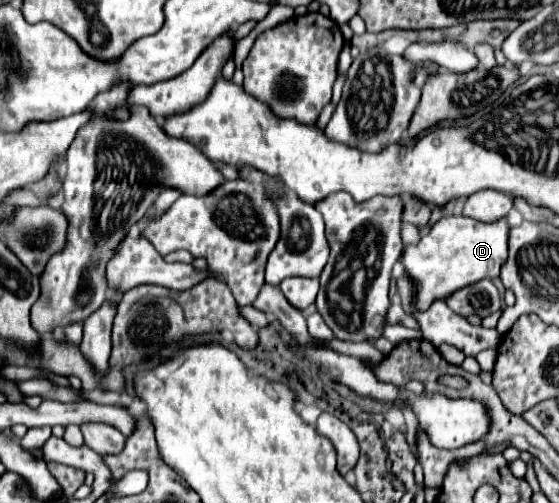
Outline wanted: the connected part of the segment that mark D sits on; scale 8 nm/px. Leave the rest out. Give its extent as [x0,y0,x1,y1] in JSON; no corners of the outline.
[402,215,508,311]

